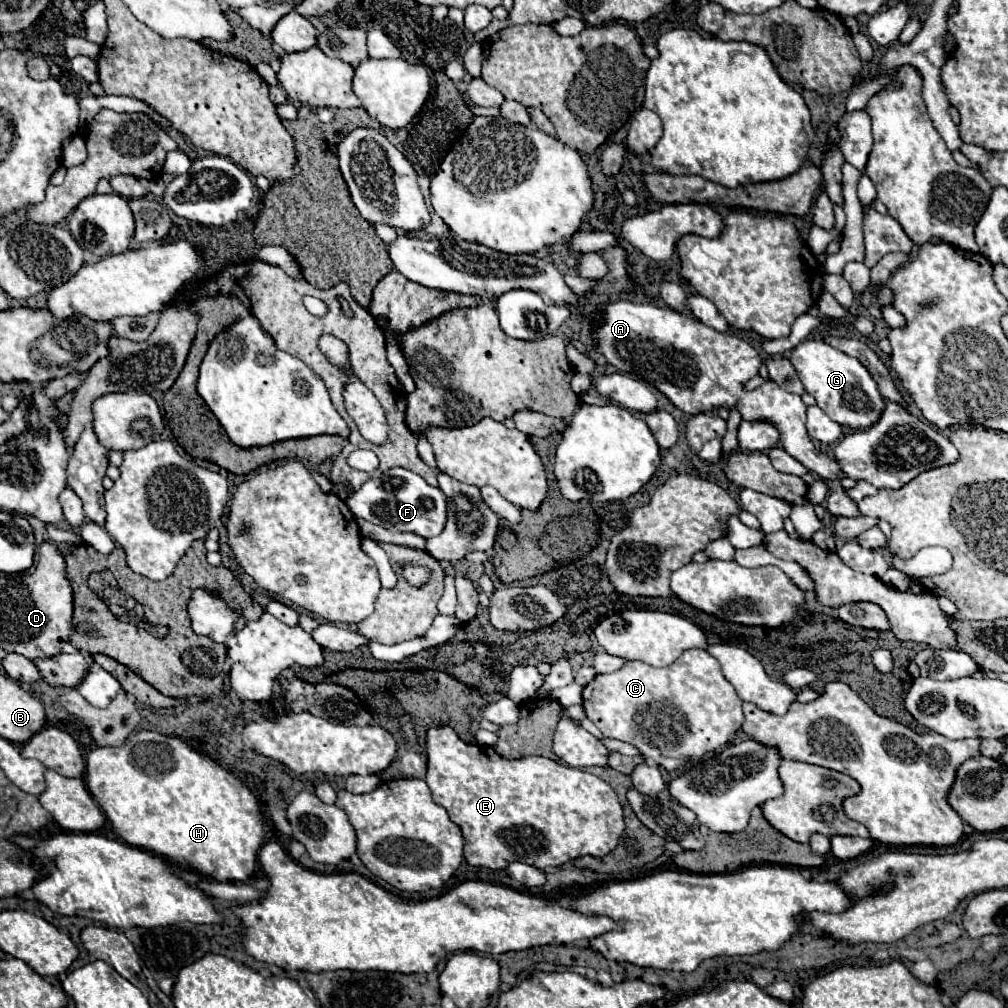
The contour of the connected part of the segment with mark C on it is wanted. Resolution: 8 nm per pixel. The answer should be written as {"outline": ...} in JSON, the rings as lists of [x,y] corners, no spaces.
{"outline":[[[687,649],[675,663],[667,667],[651,667],[643,661],[627,661],[621,669],[597,675],[583,687],[583,707],[587,717],[605,737],[631,743],[645,759],[651,759],[667,771],[677,771],[681,759],[699,759],[735,739],[743,725],[741,701],[733,685],[723,677],[721,665],[705,649]]]}

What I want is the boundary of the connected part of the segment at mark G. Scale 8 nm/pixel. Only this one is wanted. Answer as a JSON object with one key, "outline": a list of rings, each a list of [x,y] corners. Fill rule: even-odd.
{"outline":[[[803,341],[795,347],[791,363],[805,391],[817,401],[817,407],[821,407],[835,423],[851,429],[867,429],[879,419],[879,413],[883,411],[881,393],[869,371],[857,359],[833,349],[823,341]]]}

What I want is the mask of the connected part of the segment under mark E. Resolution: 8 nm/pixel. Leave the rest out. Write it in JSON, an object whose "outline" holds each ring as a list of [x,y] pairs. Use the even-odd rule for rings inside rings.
{"outline":[[[433,727],[427,731],[427,785],[433,793],[433,801],[441,807],[445,807],[445,811],[449,813],[449,819],[463,831],[465,837],[465,859],[469,865],[475,867],[487,867],[493,871],[505,869],[509,863],[513,861],[521,861],[527,865],[535,865],[537,869],[545,869],[545,867],[561,867],[571,859],[577,859],[581,855],[593,855],[593,857],[603,857],[609,851],[613,851],[625,831],[625,821],[623,821],[623,811],[619,805],[619,799],[615,795],[615,791],[601,781],[599,777],[581,771],[581,769],[573,769],[567,765],[561,765],[553,759],[547,757],[539,757],[539,755],[531,755],[531,757],[523,757],[523,759],[505,759],[501,755],[497,755],[491,747],[487,745],[469,745],[465,741],[461,741],[455,731],[451,727]]]}

